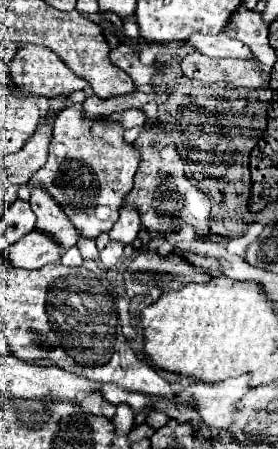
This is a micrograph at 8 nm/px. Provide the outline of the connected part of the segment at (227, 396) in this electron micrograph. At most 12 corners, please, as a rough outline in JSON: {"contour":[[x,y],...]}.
{"contour":[[156,367],[176,403],[196,401],[208,427],[224,429],[240,413],[250,375],[192,381]]}

